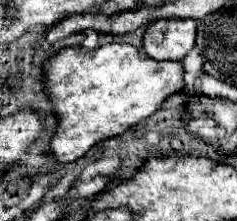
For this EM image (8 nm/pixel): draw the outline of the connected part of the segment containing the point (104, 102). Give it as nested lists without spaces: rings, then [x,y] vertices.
[[[118,42],[96,50],[64,48],[44,64],[44,70],[46,92],[60,118],[58,134],[50,140],[50,152],[60,162],[74,162],[100,140],[126,132],[184,88],[182,62],[158,62],[136,46]]]

